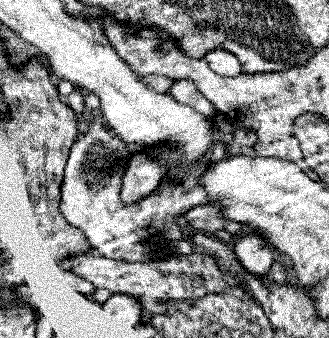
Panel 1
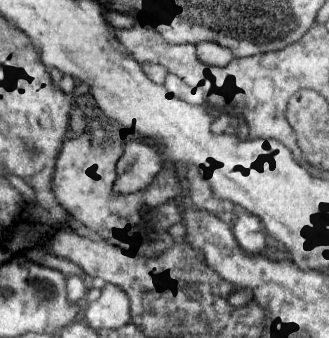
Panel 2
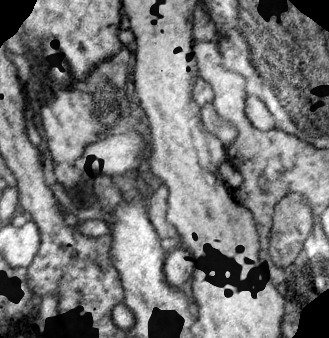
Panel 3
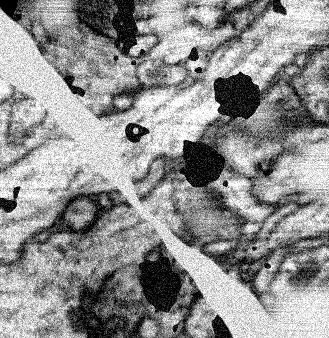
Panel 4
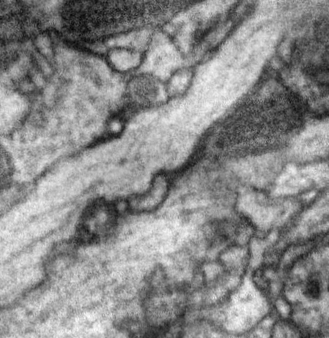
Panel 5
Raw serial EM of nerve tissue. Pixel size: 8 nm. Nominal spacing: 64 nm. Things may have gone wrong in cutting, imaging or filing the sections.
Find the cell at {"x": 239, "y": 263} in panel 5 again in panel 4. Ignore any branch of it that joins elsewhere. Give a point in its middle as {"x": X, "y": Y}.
{"x": 221, "y": 247}

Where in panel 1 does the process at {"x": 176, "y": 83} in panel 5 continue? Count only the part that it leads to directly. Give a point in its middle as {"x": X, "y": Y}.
{"x": 162, "y": 85}

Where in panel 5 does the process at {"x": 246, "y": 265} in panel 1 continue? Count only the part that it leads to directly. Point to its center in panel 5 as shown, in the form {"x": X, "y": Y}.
{"x": 98, "y": 218}

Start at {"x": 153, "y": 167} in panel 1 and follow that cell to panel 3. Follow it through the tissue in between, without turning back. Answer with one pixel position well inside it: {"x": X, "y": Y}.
{"x": 118, "y": 153}

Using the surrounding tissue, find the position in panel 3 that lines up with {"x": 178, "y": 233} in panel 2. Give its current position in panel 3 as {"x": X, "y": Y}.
{"x": 117, "y": 226}

